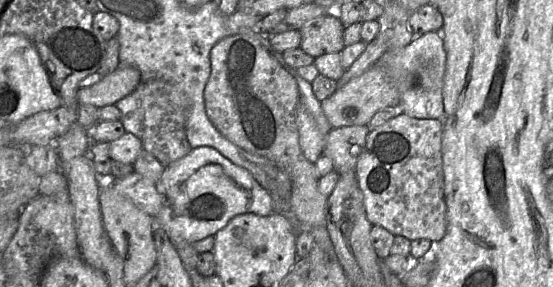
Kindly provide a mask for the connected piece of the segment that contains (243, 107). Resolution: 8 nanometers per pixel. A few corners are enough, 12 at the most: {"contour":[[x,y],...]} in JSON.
{"contour":[[267,35],[210,51],[214,127],[291,181],[299,231],[326,226],[327,197],[299,144],[300,102],[331,126],[312,85]]}

